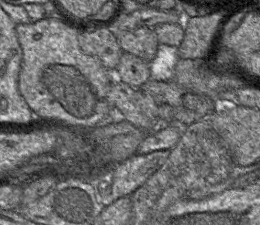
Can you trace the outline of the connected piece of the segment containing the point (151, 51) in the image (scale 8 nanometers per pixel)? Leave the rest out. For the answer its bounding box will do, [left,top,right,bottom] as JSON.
[117,27,159,63]

